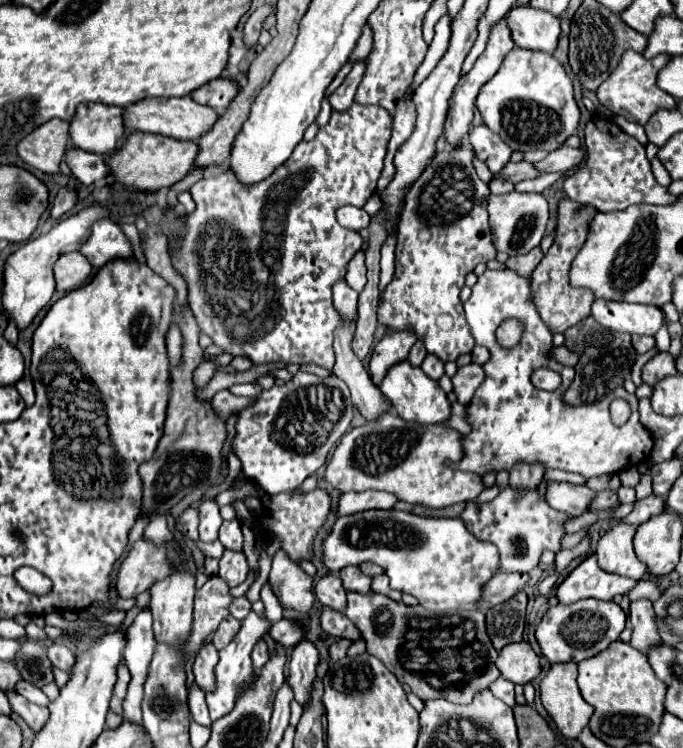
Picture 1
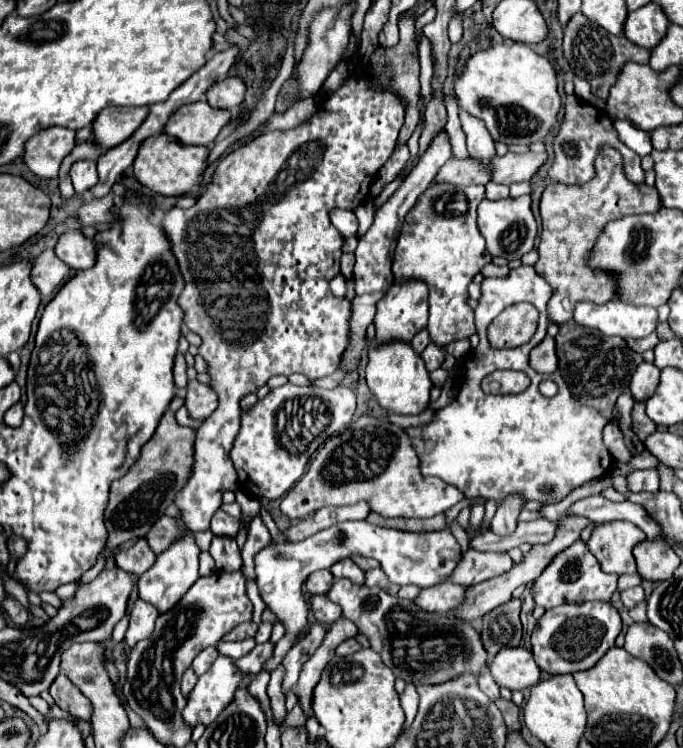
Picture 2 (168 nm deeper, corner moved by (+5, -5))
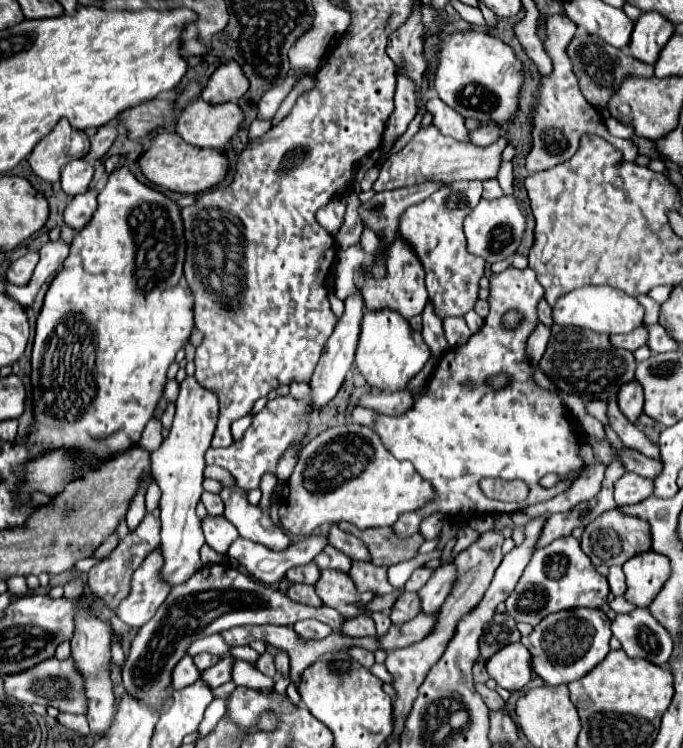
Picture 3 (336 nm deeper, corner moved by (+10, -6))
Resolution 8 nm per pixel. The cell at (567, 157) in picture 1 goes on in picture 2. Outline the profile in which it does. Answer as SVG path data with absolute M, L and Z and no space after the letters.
M507 152L505 156L495 156L495 160L491 160L493 182L499 184L529 182L545 162L547 154L535 154L535 152L525 152L525 154Z

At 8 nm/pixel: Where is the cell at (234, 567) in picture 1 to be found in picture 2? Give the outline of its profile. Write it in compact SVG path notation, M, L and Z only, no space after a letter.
M213 536L209 554L213 556L219 572L239 572L241 568L241 552L235 540L225 540L219 536Z

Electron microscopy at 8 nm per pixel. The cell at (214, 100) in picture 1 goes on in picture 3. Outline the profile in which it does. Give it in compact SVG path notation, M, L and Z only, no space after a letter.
M234 61L222 63L208 79L206 89L202 91L202 99L208 103L226 103L226 101L238 101L246 91L250 83L246 81L246 75L242 73L240 65Z

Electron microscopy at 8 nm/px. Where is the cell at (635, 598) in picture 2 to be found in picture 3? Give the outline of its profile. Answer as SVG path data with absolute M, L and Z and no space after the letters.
M616 565L610 567L610 571L608 571L608 583L610 583L610 591L612 591L614 595L624 595L624 591L626 591L626 581L624 581L622 567L616 567Z

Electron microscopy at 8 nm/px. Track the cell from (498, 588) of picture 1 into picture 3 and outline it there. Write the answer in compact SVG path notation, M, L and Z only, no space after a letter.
M404 591L404 593L396 599L396 603L394 603L394 607L392 607L392 613L390 613L392 625L402 625L402 623L414 619L418 613L420 613L418 595Z

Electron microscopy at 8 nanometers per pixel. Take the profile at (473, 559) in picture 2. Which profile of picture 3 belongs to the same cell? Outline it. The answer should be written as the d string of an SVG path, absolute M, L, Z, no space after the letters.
M450 563L446 567L436 569L434 577L418 591L422 613L430 615L430 613L438 611L438 607L442 605L442 599L446 599L446 595L450 593L450 589L454 585L454 577L456 577L456 569Z

